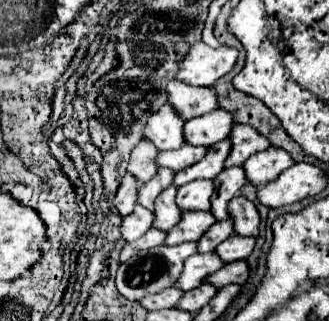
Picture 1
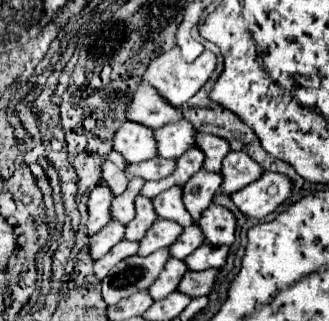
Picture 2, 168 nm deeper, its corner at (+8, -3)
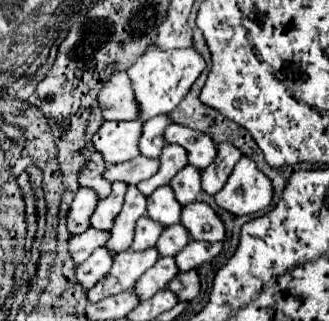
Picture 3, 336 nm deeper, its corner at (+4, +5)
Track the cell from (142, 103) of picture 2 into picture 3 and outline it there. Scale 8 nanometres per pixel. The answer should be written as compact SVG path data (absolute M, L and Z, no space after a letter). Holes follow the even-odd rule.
M116 72L100 90L104 120L138 120L140 104L132 92L132 82L126 72Z

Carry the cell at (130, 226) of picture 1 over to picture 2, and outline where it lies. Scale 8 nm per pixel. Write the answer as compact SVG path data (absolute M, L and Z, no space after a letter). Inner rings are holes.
M106 224L98 234L94 234L88 242L88 254L92 260L102 258L112 246L116 246L116 242L120 242L124 238L124 228L122 224Z

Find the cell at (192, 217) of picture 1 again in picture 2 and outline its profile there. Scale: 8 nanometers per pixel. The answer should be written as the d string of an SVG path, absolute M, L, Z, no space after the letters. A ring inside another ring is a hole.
M156 220L156 224L152 224L148 228L148 232L144 234L144 238L140 240L140 248L138 248L138 256L148 256L160 248L166 248L172 244L172 240L176 240L176 236L180 236L182 228L178 224L172 224L170 220Z

